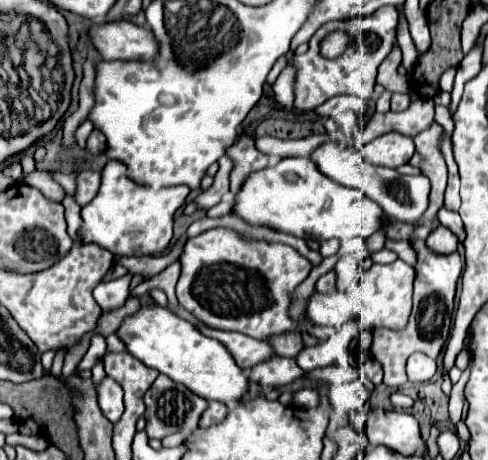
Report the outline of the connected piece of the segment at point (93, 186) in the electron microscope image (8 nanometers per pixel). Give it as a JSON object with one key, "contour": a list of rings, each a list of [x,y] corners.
{"contour":[[[85,170],[79,173],[77,177],[77,188],[74,195],[75,201],[83,207],[87,205],[99,190],[101,183],[101,172]]]}

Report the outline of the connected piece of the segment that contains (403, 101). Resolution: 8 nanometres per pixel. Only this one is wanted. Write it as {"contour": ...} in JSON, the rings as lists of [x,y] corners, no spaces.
{"contour":[[[393,93],[391,111],[403,111],[407,107],[409,107],[409,93]]]}

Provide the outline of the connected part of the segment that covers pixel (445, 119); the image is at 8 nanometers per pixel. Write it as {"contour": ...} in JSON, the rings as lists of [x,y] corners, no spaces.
{"contour":[[[435,105],[434,120],[444,128],[449,136],[452,135],[454,130],[454,121],[447,107]]]}

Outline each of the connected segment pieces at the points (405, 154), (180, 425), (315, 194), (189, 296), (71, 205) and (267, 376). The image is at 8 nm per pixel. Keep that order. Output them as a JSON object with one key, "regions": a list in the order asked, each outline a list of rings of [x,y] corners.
{"regions":[[[[391,131],[391,133],[379,135],[377,139],[363,145],[361,153],[373,165],[395,169],[399,165],[405,165],[413,157],[415,145],[413,145],[413,137],[409,137],[409,135],[405,137],[403,133]]],[[[159,375],[155,379],[155,383],[145,393],[143,401],[145,401],[145,421],[147,421],[145,431],[147,431],[149,439],[163,439],[171,433],[191,433],[197,427],[199,417],[207,405],[207,401],[203,397],[195,395],[193,391],[185,389],[185,385],[175,383],[163,375]]],[[[285,157],[279,159],[277,165],[265,167],[261,171],[251,173],[241,189],[235,195],[233,213],[241,217],[249,225],[263,225],[271,227],[279,233],[287,233],[301,239],[349,239],[349,237],[371,237],[377,229],[385,229],[385,235],[389,239],[409,239],[409,237],[421,237],[427,239],[431,233],[431,227],[419,227],[413,229],[407,223],[383,223],[383,209],[369,201],[361,191],[349,189],[343,185],[337,185],[335,181],[329,181],[309,157]]],[[[211,229],[183,247],[181,275],[175,287],[177,301],[209,327],[237,331],[253,339],[265,339],[285,331],[301,331],[289,319],[291,291],[309,275],[311,263],[293,247],[241,241],[229,229]]],[[[65,195],[61,203],[63,203],[63,207],[65,207],[65,217],[67,217],[67,225],[69,225],[69,235],[75,239],[81,227],[81,215],[79,215],[81,207],[73,201],[71,195]]],[[[273,355],[263,363],[257,363],[251,367],[251,381],[259,383],[263,389],[269,385],[273,387],[285,387],[287,383],[293,383],[303,375],[303,369],[297,365],[295,359]]]]}

